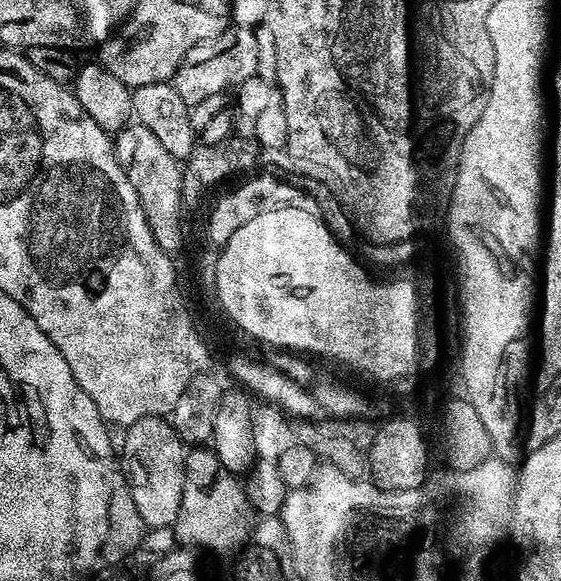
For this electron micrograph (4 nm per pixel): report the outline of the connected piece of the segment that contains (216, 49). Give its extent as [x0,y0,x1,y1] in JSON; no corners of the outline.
[173,24,260,108]

